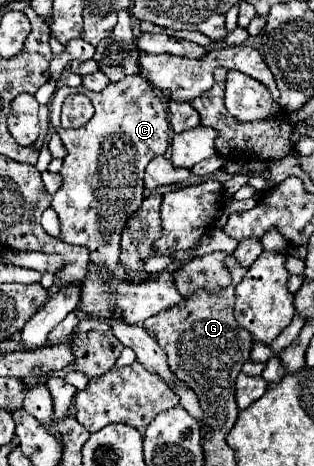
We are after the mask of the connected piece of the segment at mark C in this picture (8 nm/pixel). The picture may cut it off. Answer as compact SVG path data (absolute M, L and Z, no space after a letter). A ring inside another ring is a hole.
M130 75L130 77L120 79L118 83L108 83L106 89L100 93L88 91L84 85L60 87L52 97L50 121L56 129L56 133L60 135L64 147L68 149L68 157L64 159L64 167L60 171L60 175L64 177L64 183L52 199L52 209L58 213L60 225L62 225L60 239L70 245L86 247L90 251L90 259L94 261L96 269L106 269L104 273L114 273L114 269L118 267L120 233L124 229L124 223L142 205L142 199L144 199L144 187L142 187L144 169L152 157L164 155L166 147L168 147L170 125L168 125L164 105L144 77ZM70 93L84 93L94 103L94 109L96 109L94 117L80 129L62 129L60 121L56 119L58 117L58 99L68 97Z

